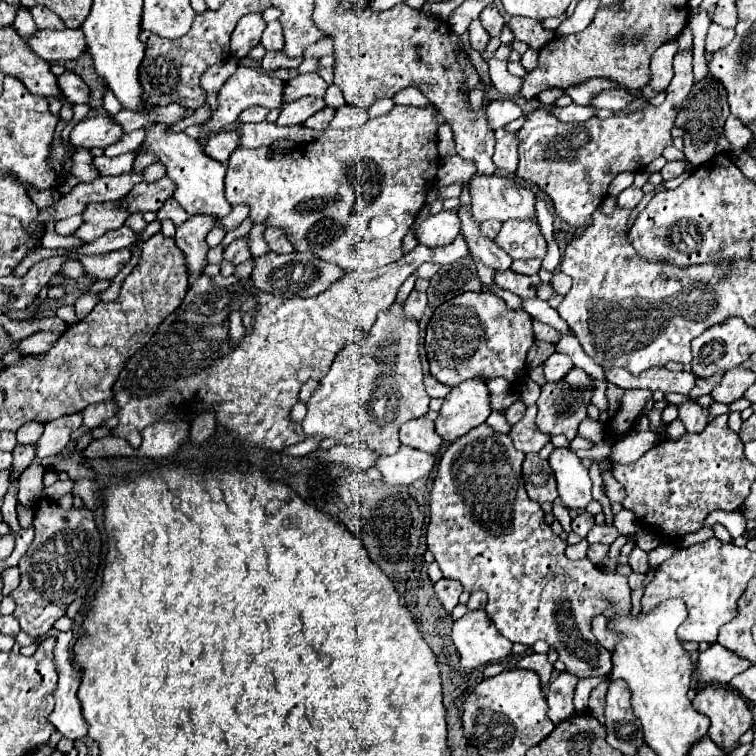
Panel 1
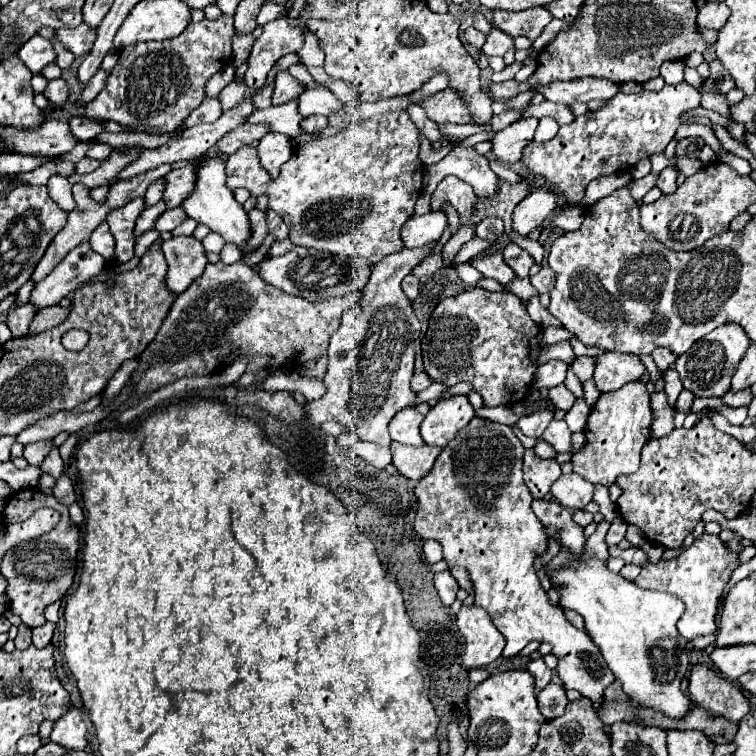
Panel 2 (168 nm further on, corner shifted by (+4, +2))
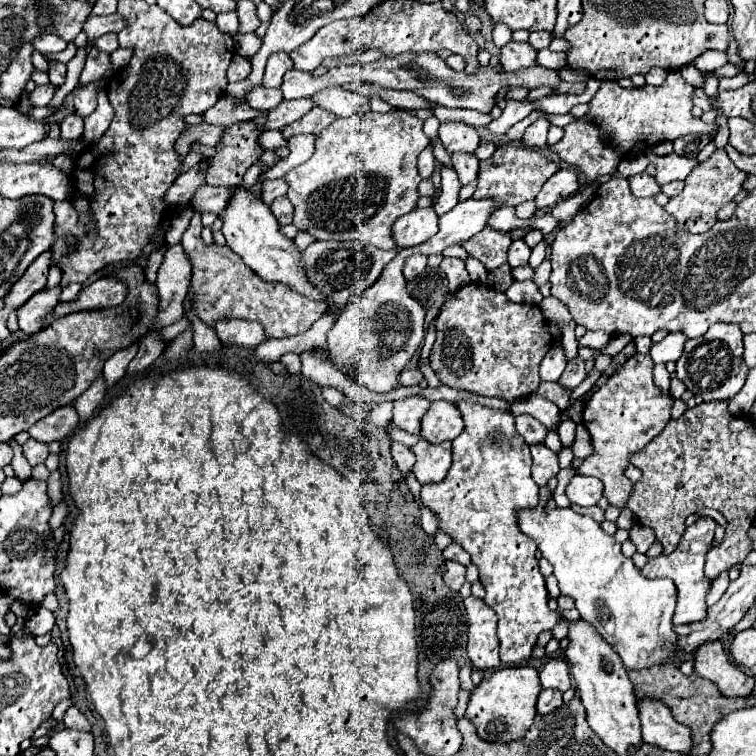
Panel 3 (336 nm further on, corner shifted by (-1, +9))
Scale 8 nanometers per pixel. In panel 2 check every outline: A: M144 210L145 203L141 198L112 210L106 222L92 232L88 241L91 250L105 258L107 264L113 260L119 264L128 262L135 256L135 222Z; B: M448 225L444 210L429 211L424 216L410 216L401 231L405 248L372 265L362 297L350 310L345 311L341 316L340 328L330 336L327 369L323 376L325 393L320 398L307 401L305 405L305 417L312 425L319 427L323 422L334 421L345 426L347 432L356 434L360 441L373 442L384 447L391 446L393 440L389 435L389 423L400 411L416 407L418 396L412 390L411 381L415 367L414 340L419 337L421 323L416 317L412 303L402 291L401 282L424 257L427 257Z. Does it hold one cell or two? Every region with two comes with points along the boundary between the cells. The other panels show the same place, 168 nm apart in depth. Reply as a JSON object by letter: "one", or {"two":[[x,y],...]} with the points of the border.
{"A":{"two":[[106,221],[115,241],[113,259]]},"B":{"two":[[434,243],[432,242],[423,247],[405,247]]}}

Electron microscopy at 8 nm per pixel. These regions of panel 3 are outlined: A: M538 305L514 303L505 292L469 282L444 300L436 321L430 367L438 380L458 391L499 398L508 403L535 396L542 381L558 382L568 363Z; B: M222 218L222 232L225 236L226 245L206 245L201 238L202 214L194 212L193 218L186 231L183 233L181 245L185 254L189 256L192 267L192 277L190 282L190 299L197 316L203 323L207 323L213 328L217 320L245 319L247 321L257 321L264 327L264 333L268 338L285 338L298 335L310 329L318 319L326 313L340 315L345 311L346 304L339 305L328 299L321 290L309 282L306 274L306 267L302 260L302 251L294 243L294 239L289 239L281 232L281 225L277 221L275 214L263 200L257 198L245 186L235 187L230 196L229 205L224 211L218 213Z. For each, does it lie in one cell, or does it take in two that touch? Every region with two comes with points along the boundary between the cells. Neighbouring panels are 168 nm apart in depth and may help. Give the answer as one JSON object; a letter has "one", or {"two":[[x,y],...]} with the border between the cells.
{"A":{"two":[[554,342],[539,363],[539,376],[542,380]]},"B":{"two":[[227,245],[265,281],[281,282],[309,298],[323,302],[326,312]]}}

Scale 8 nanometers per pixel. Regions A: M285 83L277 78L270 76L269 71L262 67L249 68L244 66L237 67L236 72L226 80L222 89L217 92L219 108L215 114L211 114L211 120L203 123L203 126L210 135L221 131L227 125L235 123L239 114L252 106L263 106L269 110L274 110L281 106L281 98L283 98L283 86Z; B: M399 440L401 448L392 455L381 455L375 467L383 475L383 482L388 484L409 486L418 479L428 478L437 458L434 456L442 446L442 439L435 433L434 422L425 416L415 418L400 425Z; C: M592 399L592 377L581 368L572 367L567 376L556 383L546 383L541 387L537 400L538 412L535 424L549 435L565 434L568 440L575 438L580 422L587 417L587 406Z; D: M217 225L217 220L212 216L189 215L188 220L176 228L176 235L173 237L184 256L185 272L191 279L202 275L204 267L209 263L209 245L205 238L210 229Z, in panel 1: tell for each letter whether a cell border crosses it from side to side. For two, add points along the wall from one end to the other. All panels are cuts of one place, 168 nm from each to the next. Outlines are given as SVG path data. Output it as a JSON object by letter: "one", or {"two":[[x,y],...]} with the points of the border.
{"A":"one","B":{"two":[[401,445],[409,445],[434,454]]},"C":"one","D":"one"}

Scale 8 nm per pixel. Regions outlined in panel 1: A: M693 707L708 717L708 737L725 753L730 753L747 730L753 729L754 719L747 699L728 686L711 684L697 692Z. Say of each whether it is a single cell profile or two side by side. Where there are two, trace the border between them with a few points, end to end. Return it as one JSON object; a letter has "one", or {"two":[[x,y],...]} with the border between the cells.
{"A":"one"}

